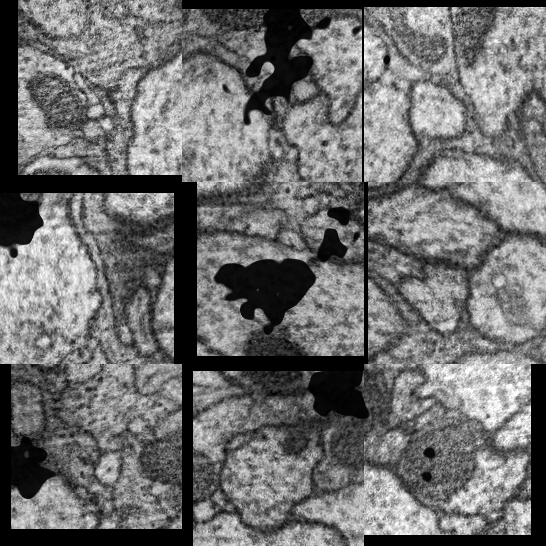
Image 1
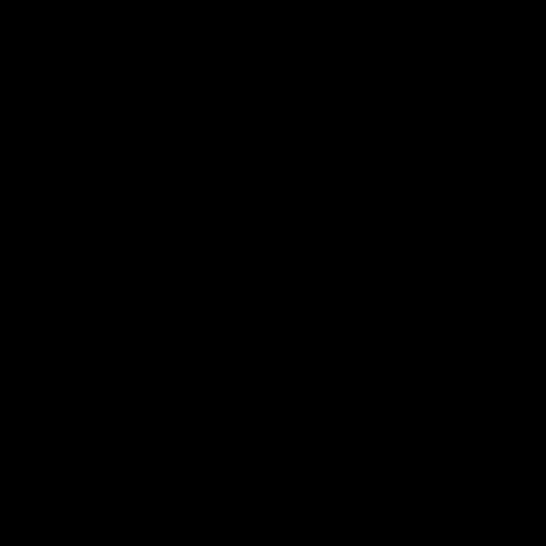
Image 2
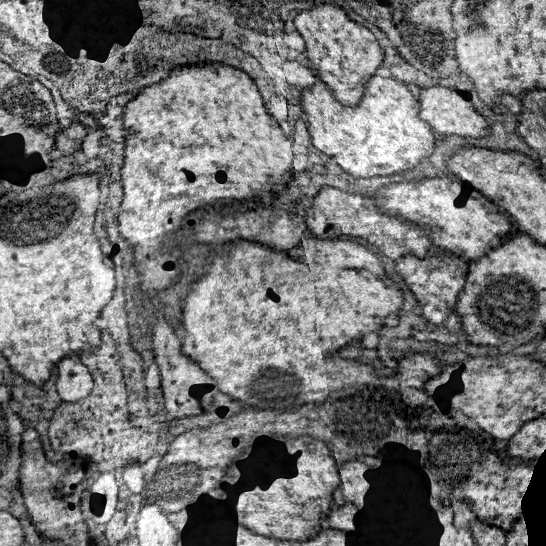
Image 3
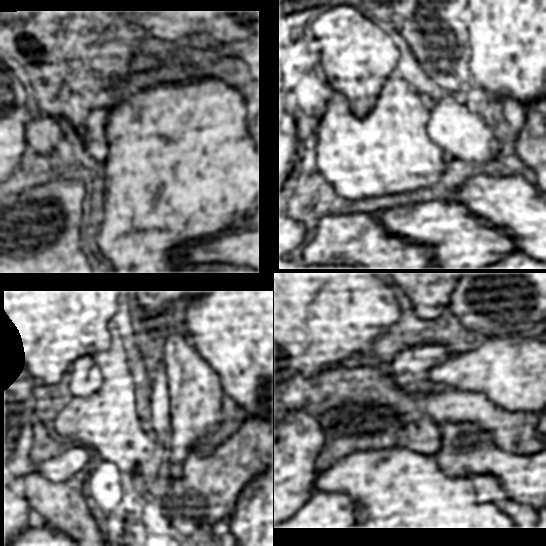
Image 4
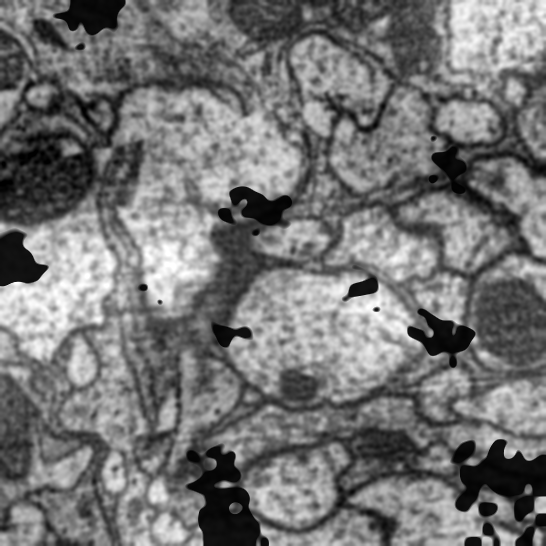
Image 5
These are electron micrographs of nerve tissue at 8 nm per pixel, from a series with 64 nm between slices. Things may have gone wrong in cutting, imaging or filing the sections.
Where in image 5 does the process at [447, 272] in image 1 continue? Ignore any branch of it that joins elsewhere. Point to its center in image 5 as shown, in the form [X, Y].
[444, 301]

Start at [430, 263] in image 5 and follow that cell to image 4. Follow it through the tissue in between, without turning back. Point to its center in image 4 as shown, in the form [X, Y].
[358, 237]

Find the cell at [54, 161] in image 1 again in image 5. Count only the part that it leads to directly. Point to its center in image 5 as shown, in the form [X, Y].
[42, 247]

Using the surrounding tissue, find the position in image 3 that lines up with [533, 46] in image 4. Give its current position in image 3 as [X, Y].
[525, 39]

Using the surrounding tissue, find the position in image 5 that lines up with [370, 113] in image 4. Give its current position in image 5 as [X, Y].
[373, 121]

